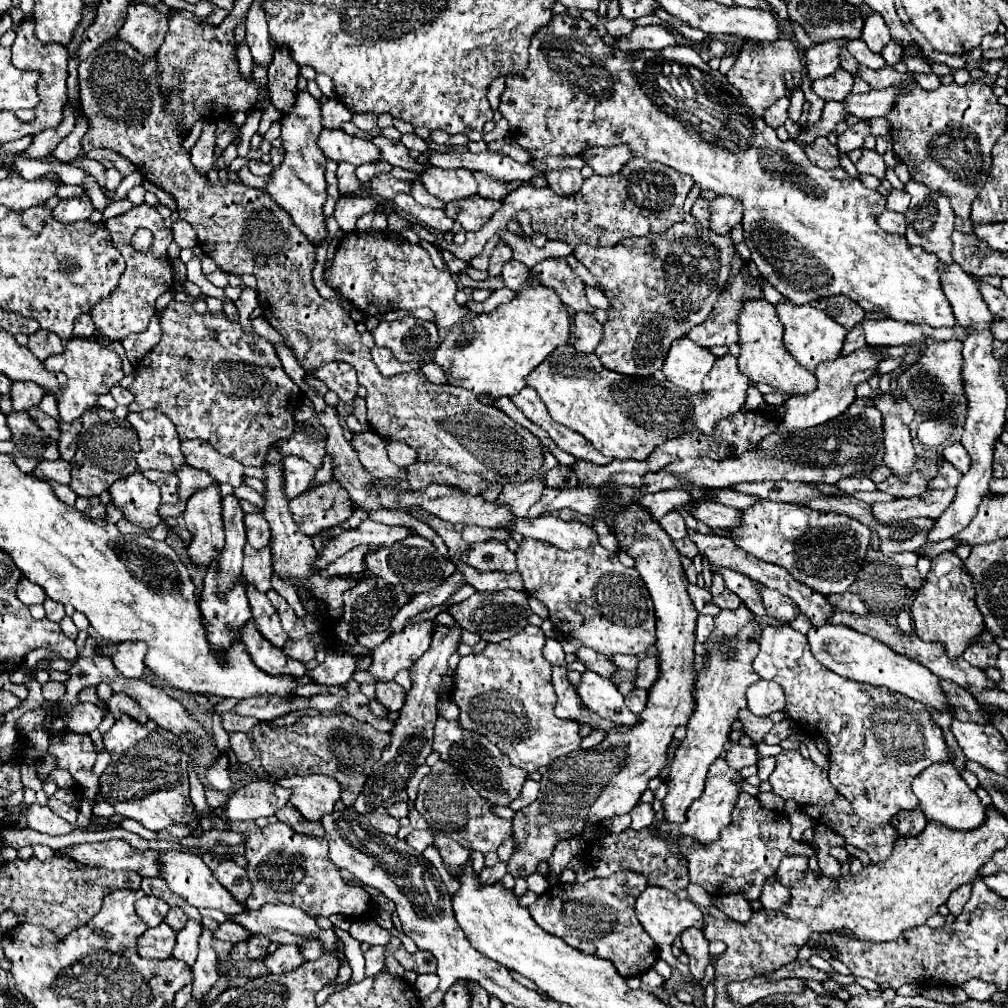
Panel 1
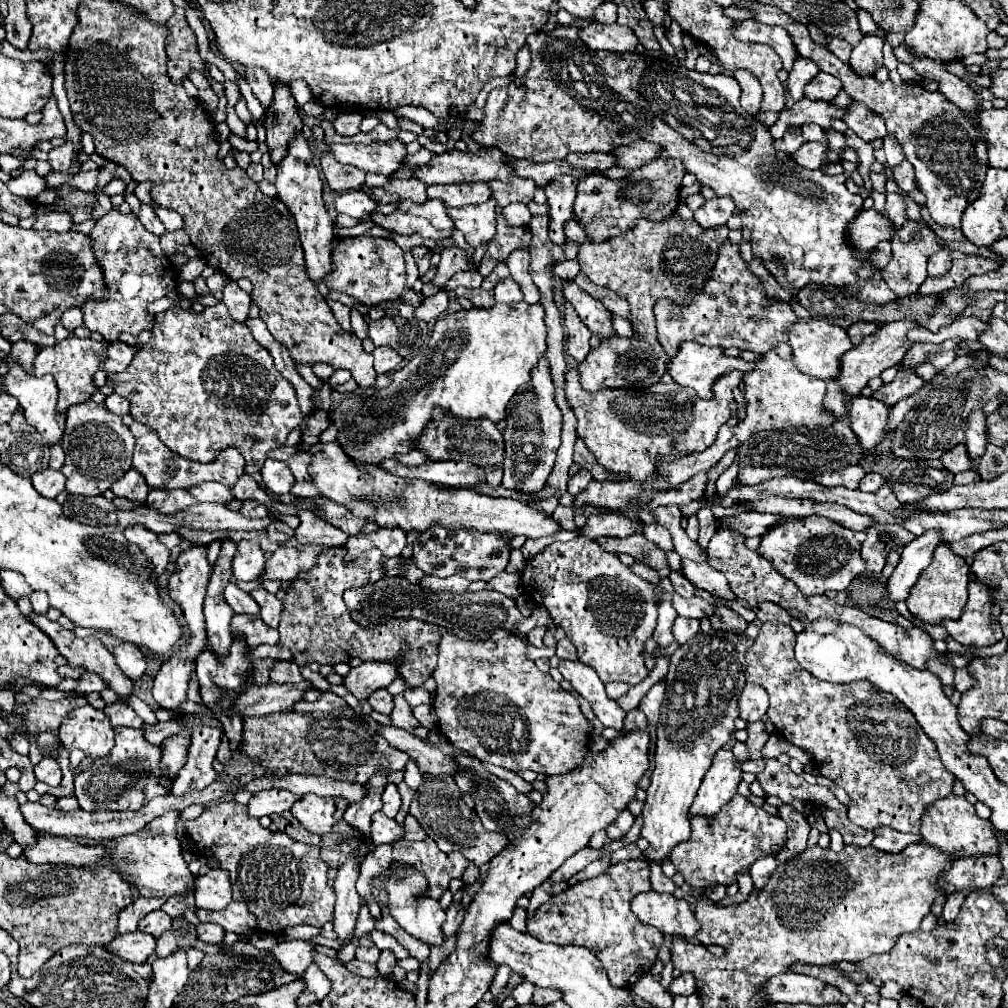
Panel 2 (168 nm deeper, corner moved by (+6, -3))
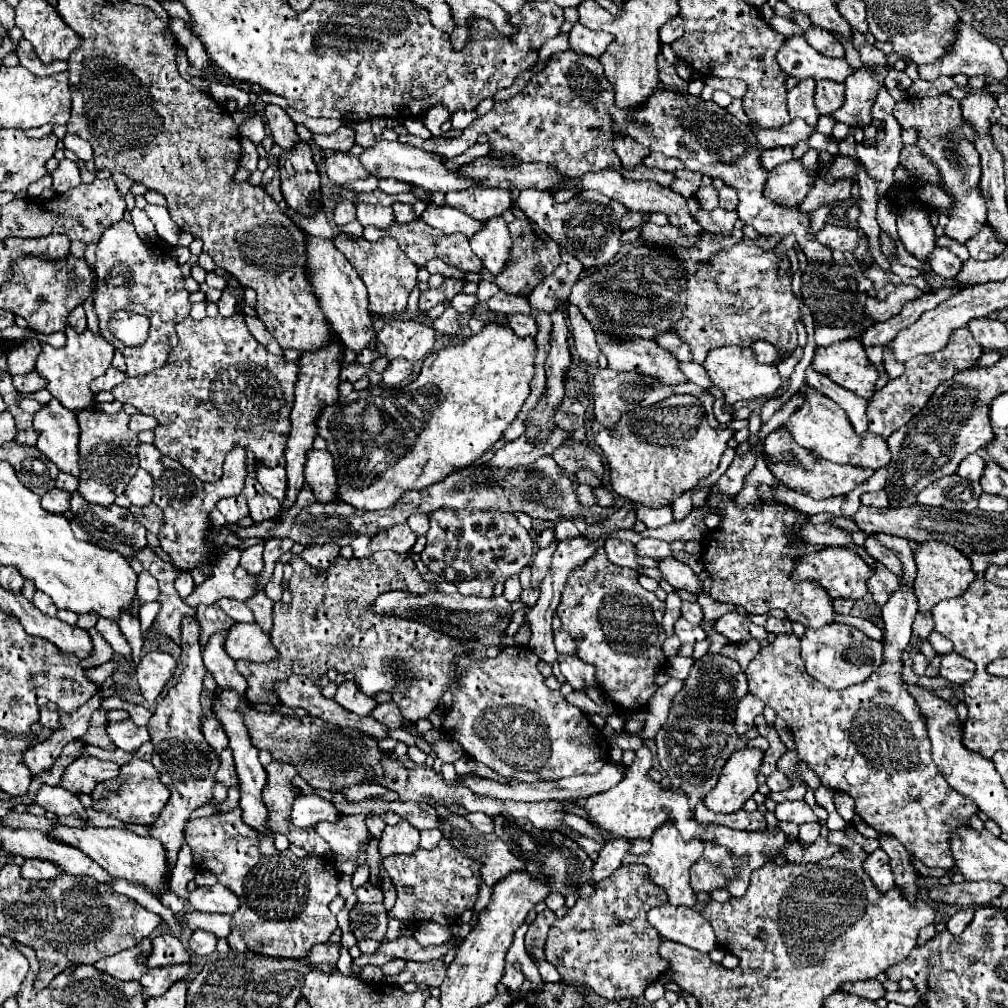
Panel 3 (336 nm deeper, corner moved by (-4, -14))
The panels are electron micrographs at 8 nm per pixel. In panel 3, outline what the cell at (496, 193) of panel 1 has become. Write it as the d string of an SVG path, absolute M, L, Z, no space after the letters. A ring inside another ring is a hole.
M524 189L516 199L516 207L520 207L526 213L526 217L532 223L536 223L550 239L554 239L560 247L568 249L570 255L574 255L584 265L584 269L606 265L622 249L620 237L624 231L620 227L620 221L628 213L628 209L620 201L608 199L598 191L588 191L588 189L578 191L576 197L570 199L568 203L556 203L554 195L548 191ZM574 211L576 211L576 221L574 221Z

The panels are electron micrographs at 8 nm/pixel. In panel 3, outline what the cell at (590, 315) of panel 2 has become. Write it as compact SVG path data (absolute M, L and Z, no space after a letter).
M596 335L596 339L600 351L608 359L608 367L614 371L638 371L668 387L688 381L680 371L676 355L662 349L656 341L636 339L636 343L608 343L604 335Z

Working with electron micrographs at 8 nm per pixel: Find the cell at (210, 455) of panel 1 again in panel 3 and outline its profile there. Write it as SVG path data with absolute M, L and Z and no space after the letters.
M312 545L312 547L306 547L300 557L318 569L326 569L334 563L338 553L340 553L338 545Z

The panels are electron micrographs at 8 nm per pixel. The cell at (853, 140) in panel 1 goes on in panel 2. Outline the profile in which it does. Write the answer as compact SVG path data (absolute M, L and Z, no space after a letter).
M806 142L798 152L794 152L794 160L798 160L798 164L804 164L810 170L816 170L822 166L822 160L828 152L828 142Z

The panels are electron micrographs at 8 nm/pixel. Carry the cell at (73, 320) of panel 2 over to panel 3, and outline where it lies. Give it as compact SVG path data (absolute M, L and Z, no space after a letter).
M76 307L70 315L68 315L68 325L76 327L76 331L84 331L86 329L86 313L82 307Z

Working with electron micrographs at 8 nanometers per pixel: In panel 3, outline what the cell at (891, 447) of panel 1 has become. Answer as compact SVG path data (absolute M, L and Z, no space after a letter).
M812 365L806 369L806 383L812 389L820 391L824 397L828 397L834 403L838 403L846 411L846 415L848 415L848 419L854 425L854 429L856 429L858 435L864 435L868 431L868 425L866 425L868 423L866 421L868 419L866 417L866 403L868 401L866 399L860 399L858 395L852 395L852 391L842 389L840 385L836 385L834 381L830 381L826 375L816 373Z

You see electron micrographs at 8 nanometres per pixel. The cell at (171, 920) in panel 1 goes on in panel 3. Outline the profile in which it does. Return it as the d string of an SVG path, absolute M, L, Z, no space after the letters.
M188 963L184 967L158 967L156 971L148 971L140 979L144 1001L164 995L176 981L184 979L186 975L188 975Z

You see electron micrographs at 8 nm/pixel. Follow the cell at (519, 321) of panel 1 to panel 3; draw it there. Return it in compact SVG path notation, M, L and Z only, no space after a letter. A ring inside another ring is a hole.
M488 323L484 325L484 329L478 333L478 335L472 335L470 339L462 341L462 343L450 343L434 353L430 353L426 359L424 359L424 365L422 365L422 371L418 375L416 381L412 381L410 385L406 385L404 389L402 387L396 387L394 389L380 389L380 387L368 387L364 391L352 391L348 397L340 397L338 405L330 405L330 407L324 407L316 419L316 427L318 427L318 435L322 439L326 439L328 447L326 451L334 457L334 467L336 467L336 479L338 479L338 489L336 489L336 497L342 499L344 503L352 505L354 511L378 511L378 509L388 509L392 507L406 491L412 491L412 489L422 489L422 487L428 487L428 485L434 485L434 483L440 483L446 475L450 475L452 471L456 469L462 469L474 461L478 461L504 433L504 429L514 421L516 413L520 411L522 403L526 401L526 397L530 395L530 381L534 377L534 355L536 355L536 343L534 339L518 339L516 335L512 335L512 329L510 327L504 327L504 325L498 325L498 323ZM384 401L394 401L394 411L388 411L384 407Z

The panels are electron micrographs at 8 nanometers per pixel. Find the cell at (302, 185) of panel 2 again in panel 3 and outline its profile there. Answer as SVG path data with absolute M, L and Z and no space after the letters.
M320 237L308 239L308 269L322 313L326 315L328 323L332 325L340 341L356 353L372 345L376 339L376 331L372 327L372 317L368 311L366 287L362 279L356 275L356 271L350 267L350 263L344 261L344 255L340 255L340 251L334 247L330 239L320 239Z

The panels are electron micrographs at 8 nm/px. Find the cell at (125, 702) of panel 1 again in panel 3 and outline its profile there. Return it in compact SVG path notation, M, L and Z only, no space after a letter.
M130 719L120 721L120 723L110 723L108 725L108 735L116 743L116 747L120 747L128 753L134 753L142 743L146 743L150 739L146 727L134 725Z

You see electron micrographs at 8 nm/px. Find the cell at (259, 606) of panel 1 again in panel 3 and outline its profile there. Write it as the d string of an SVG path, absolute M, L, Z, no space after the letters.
M218 599L218 607L232 619L236 619L238 623L254 623L254 617L252 617L252 611L242 603L242 601L236 601L236 599Z

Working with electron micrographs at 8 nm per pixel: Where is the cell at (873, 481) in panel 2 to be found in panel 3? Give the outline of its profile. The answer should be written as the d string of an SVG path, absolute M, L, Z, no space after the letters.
M876 491L876 493L864 493L862 495L862 505L864 507L876 507L876 509L882 509L888 505L888 497L884 495L884 491Z

